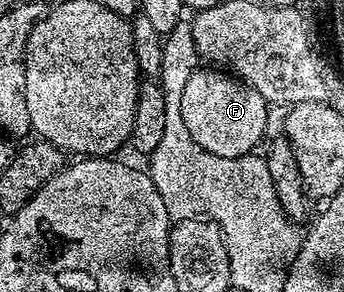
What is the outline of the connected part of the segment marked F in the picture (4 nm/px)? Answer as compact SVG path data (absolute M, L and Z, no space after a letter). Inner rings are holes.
M196 70L185 85L181 93L181 122L185 122L185 130L193 137L193 142L201 146L209 154L217 158L237 158L238 156L250 156L255 148L264 143L265 118L268 102L250 85L242 82L234 75L223 70L217 72L203 72Z

